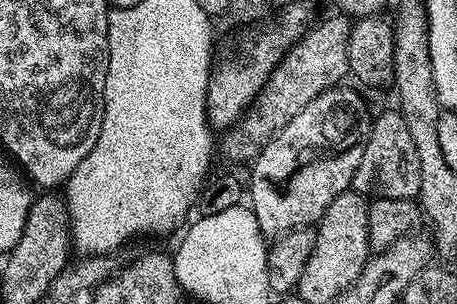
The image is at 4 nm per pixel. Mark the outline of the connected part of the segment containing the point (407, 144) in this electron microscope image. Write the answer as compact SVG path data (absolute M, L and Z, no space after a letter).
M394 108L387 109L379 118L370 122L363 142L361 163L351 180L351 188L362 197L374 199L418 198L421 187L421 163L417 163L417 147L409 136L405 119Z

